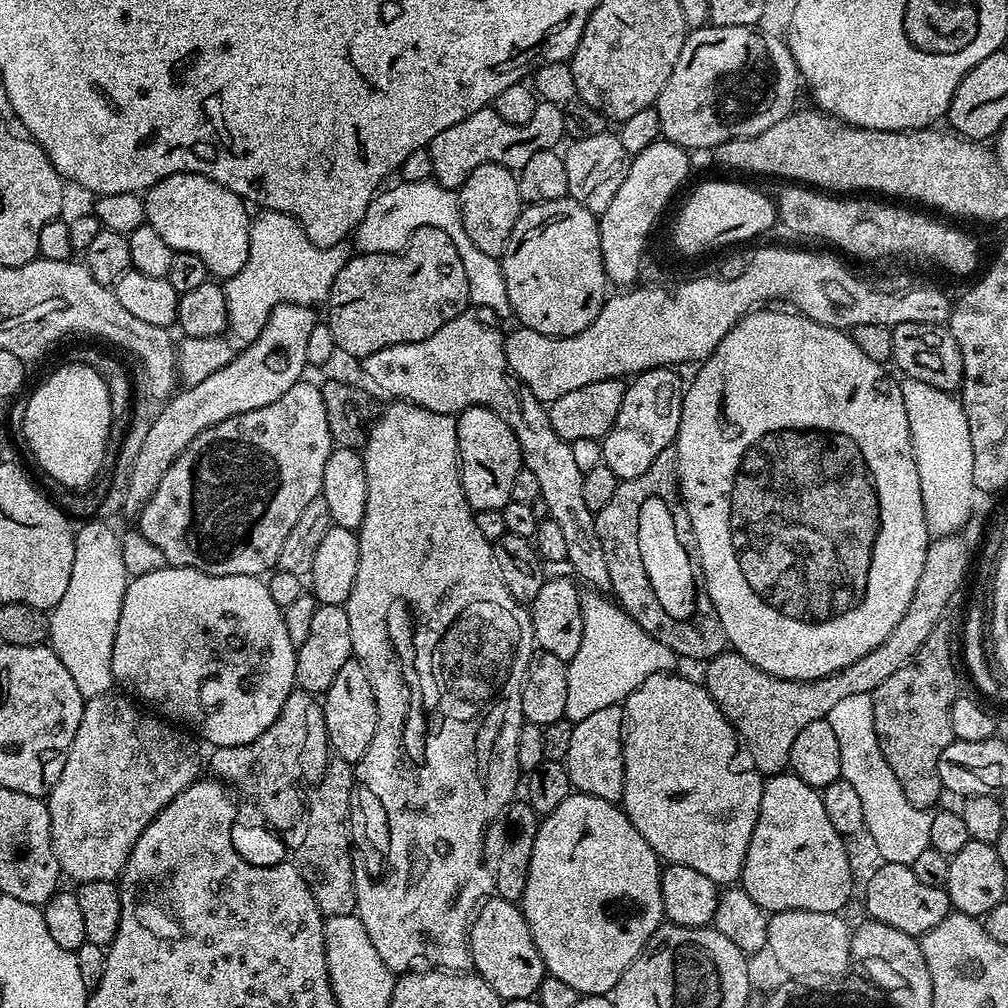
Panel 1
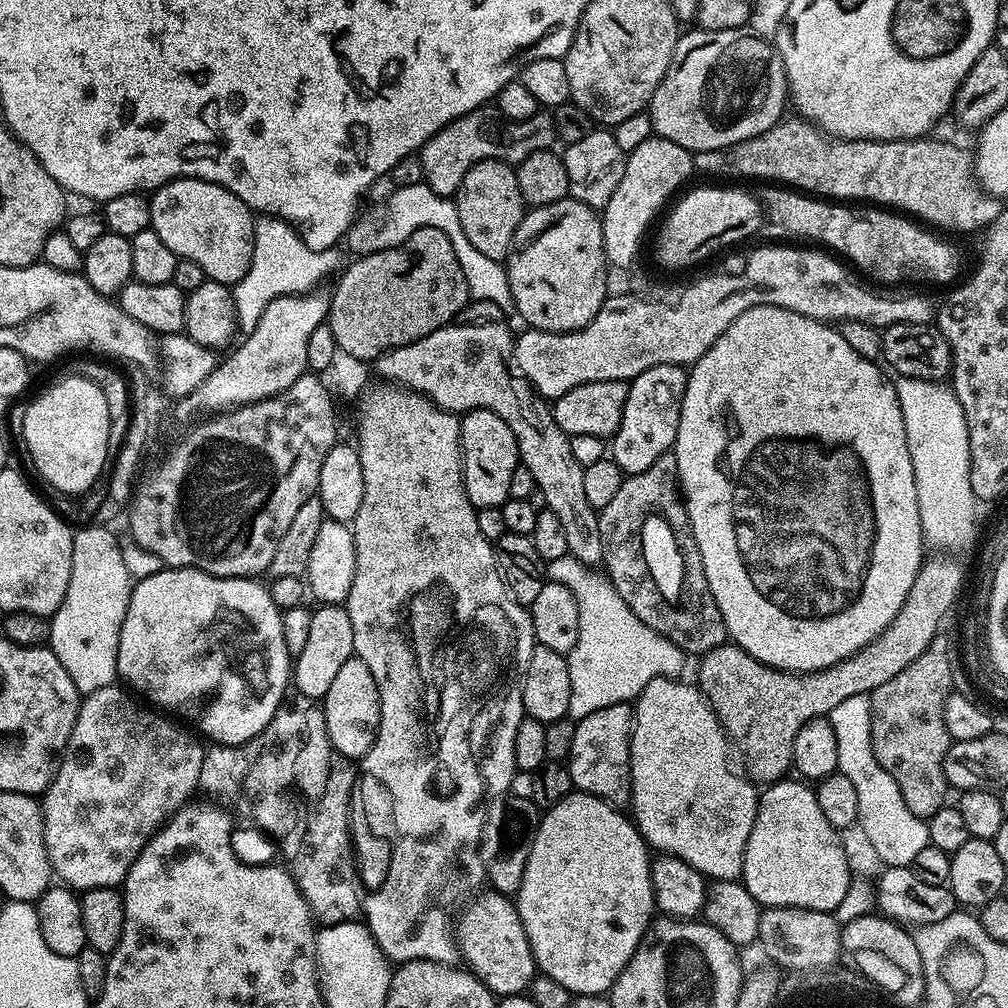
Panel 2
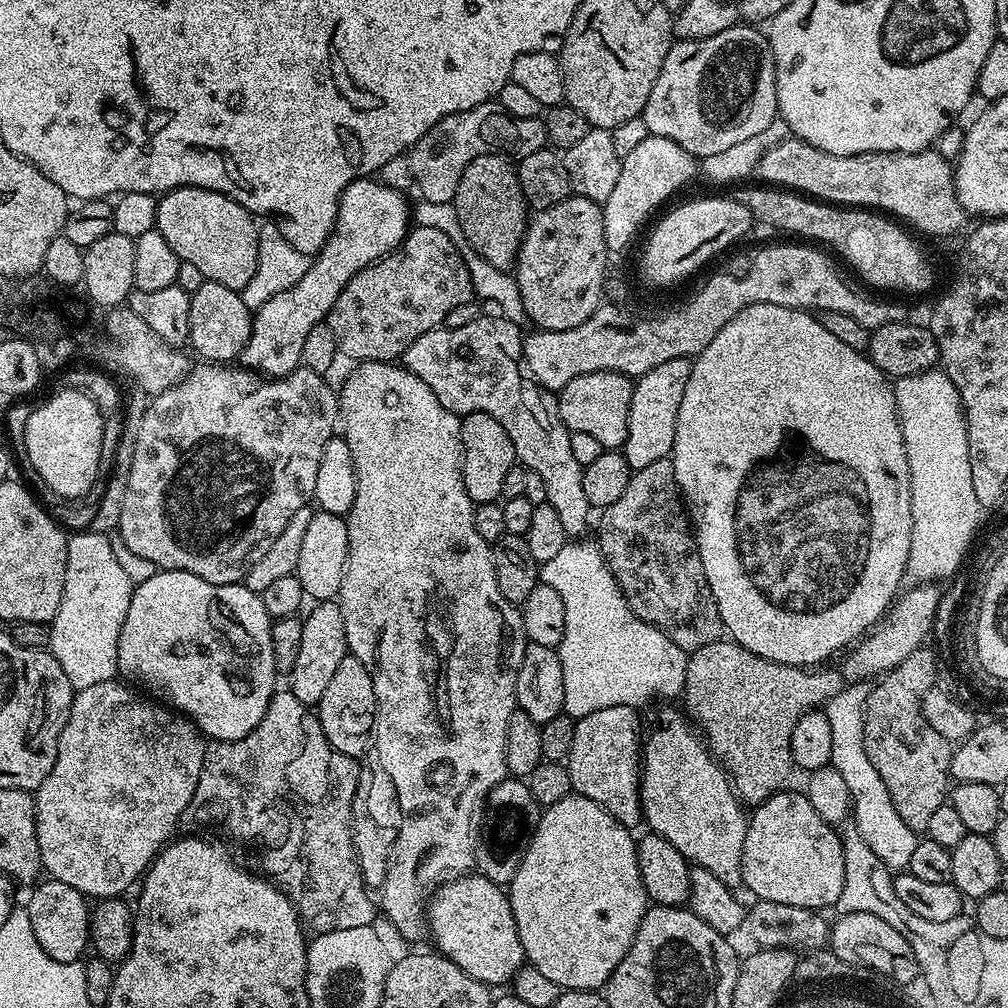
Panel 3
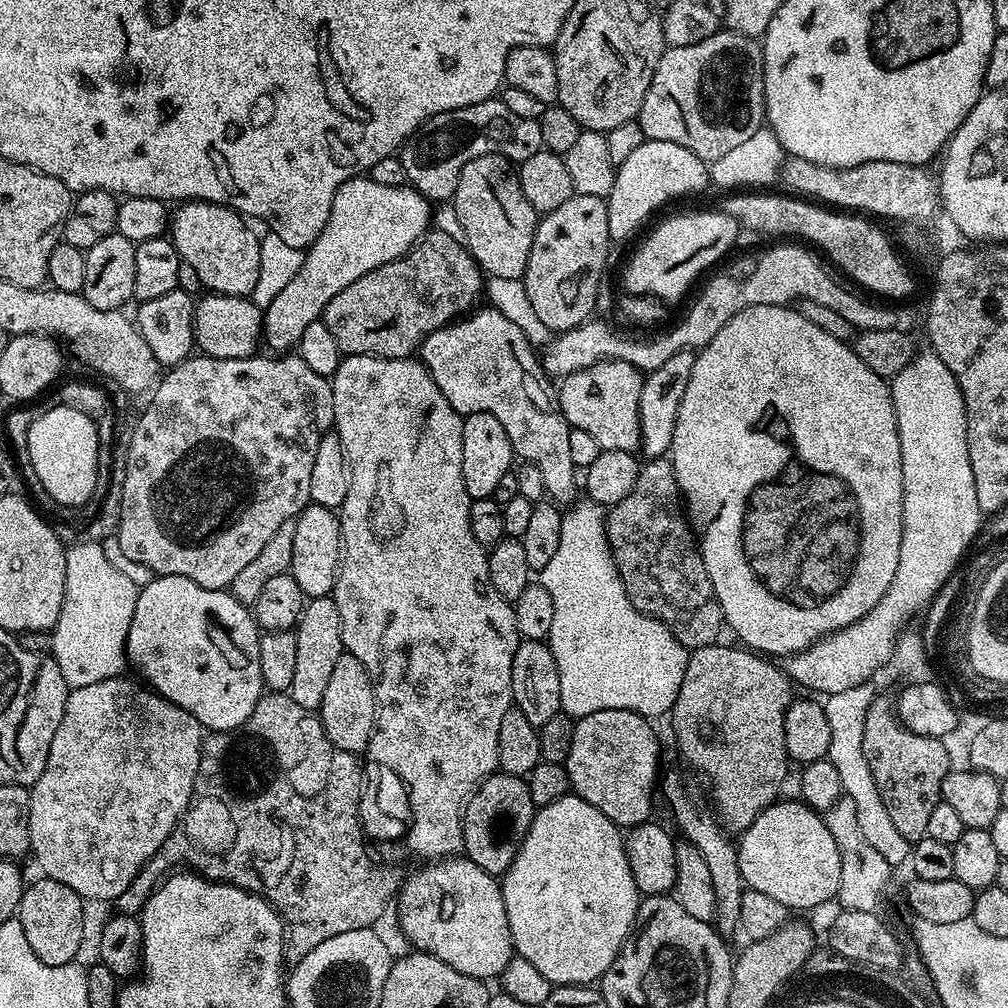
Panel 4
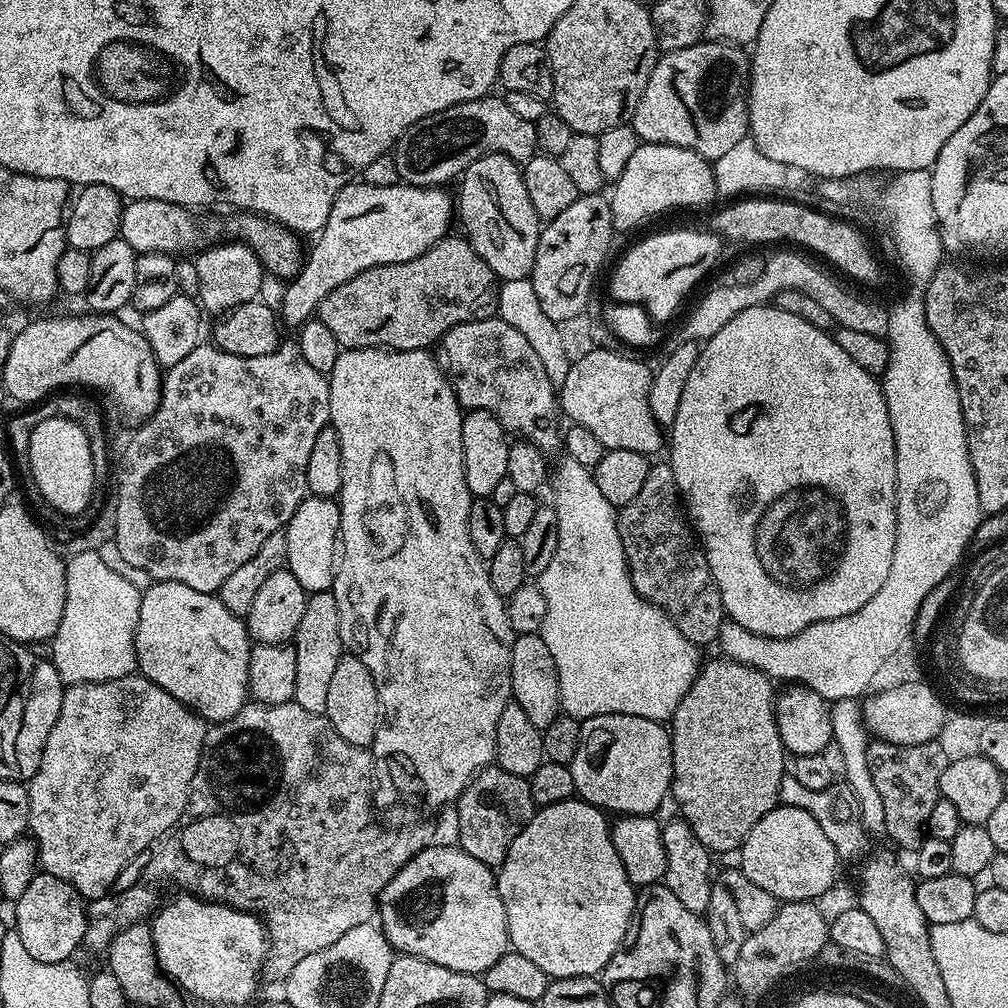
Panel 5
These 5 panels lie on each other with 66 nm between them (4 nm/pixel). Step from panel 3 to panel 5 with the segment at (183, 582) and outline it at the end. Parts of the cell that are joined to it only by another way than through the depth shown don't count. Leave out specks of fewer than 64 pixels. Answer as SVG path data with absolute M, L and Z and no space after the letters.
M158 580L143 589L136 627L136 666L139 675L162 686L166 694L178 698L197 716L208 722L219 722L234 718L238 710L249 703L248 675L253 639L248 634L248 625L226 606L222 606L219 595L202 590L190 590L182 582Z

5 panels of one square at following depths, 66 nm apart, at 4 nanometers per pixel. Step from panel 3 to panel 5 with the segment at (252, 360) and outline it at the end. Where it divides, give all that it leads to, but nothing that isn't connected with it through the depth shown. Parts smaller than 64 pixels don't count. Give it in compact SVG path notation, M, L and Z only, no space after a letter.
M349 182L334 198L330 206L330 218L326 226L315 233L312 249L307 249L300 271L287 281L278 316L285 325L299 326L317 315L322 298L330 294L342 282L370 270L374 266L386 266L394 262L410 262L430 250L443 236L449 235L448 228L454 224L454 196L443 187L419 188L403 182L394 186L370 186L363 182Z

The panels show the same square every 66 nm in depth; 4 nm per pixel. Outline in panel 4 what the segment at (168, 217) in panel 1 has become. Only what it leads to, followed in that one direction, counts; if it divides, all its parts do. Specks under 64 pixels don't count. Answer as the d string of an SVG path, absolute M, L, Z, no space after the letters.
M186 200L177 208L180 209L170 216L170 241L181 261L196 271L201 285L209 293L251 297L258 283L261 241L258 233L251 228L253 225L225 204Z

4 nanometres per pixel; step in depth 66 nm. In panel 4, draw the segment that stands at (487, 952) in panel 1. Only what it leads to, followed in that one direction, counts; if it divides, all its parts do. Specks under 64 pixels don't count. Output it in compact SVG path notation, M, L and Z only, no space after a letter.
M463 854L433 860L420 867L424 868L418 869L405 884L403 881L399 885L394 900L394 912L396 908L396 920L400 923L401 934L412 943L411 947L415 951L429 952L462 974L485 982L491 981L491 976L492 979L499 977L514 955L510 922L506 918L506 906L500 889L501 881L486 874L482 866Z

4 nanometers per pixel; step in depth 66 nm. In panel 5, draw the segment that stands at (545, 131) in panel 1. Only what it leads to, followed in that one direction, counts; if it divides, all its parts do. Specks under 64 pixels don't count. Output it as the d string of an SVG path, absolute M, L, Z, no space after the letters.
M496 94L486 95L480 100L462 102L458 106L450 106L446 110L438 110L418 122L414 122L398 138L390 155L398 166L398 174L403 183L413 184L419 188L439 188L448 186L452 179L453 183L457 178L463 176L470 166L470 162L491 152L506 154L517 162L528 160L538 152L538 134L535 124L526 122L526 118L514 114L514 110L510 110L510 106L506 106L503 98Z

